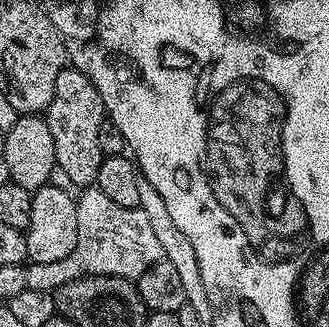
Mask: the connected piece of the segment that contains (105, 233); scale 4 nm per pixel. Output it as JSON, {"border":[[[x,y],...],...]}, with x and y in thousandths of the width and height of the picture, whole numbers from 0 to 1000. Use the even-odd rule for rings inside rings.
{"border":[[[274,566],[231,599],[234,636],[228,664],[240,676],[240,725],[228,737],[228,761],[191,798],[164,804],[88,804],[76,817],[82,835],[82,872],[91,890],[164,893],[173,881],[204,872],[204,859],[249,853],[255,841],[334,841],[365,853],[416,856],[450,817],[492,801],[495,783],[483,734],[459,700],[459,676],[447,676],[447,651],[435,651],[426,633],[377,633],[350,627],[289,566]]]}

